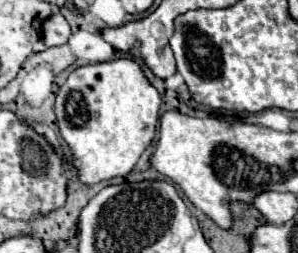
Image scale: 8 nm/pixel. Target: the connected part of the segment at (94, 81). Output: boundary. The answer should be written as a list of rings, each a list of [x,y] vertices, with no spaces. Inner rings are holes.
[[[131,57],[89,63],[69,73],[57,91],[55,113],[63,139],[73,151],[83,183],[127,175],[155,137],[161,95]]]

